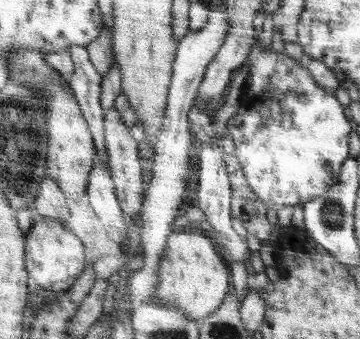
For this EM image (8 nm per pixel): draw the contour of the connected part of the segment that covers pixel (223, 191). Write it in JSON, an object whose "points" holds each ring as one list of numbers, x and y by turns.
{"points":[[212,139,208,144,199,144,199,149,198,194,196,194,196,201,193,205,196,208,200,208,206,222,217,232,222,246,228,250,230,261,243,262,250,256,250,252,247,247,246,238,238,235,232,228,232,220,230,219,231,184,229,183,226,166,224,166,224,149,218,140]]}

